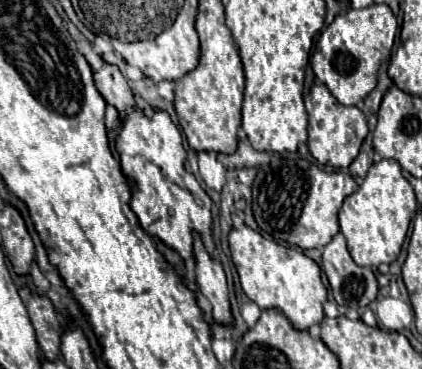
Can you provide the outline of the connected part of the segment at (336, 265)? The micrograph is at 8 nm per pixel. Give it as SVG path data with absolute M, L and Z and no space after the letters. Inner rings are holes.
M337 233L323 247L323 273L339 305L351 309L367 307L377 297L377 279L373 271L351 259L343 233Z

